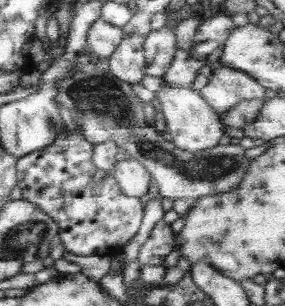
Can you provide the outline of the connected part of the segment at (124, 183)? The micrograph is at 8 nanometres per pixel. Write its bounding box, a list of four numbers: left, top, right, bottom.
[111,157,151,197]

